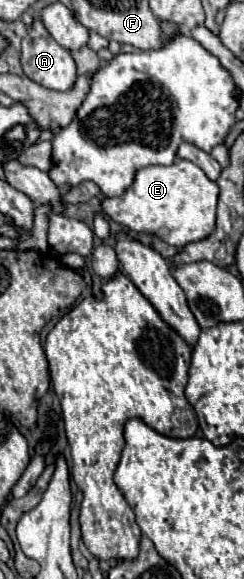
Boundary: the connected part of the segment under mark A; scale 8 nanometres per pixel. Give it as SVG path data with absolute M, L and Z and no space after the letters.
M39 18L23 38L21 68L27 78L51 90L69 90L77 78L69 50L51 38Z

